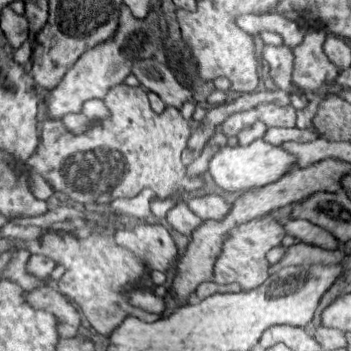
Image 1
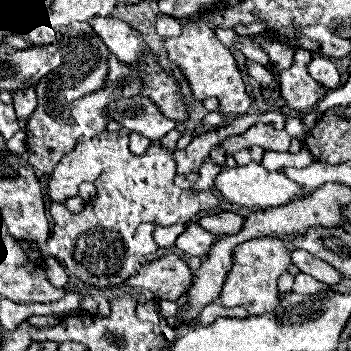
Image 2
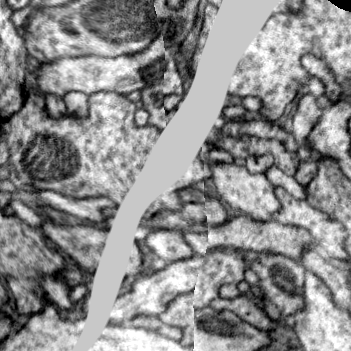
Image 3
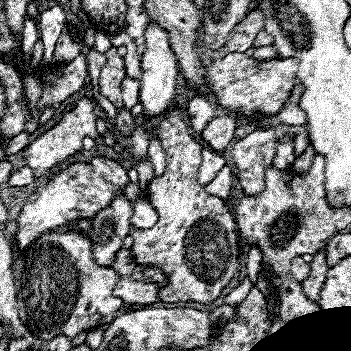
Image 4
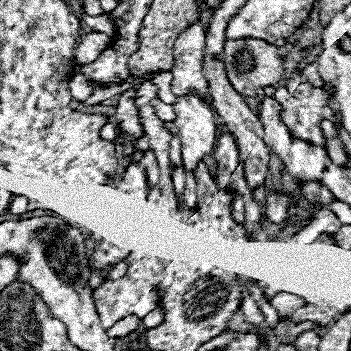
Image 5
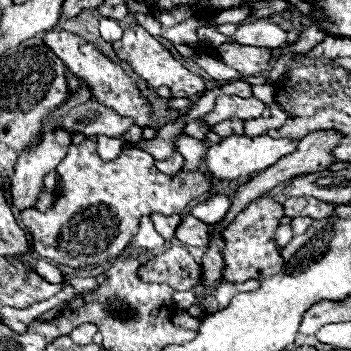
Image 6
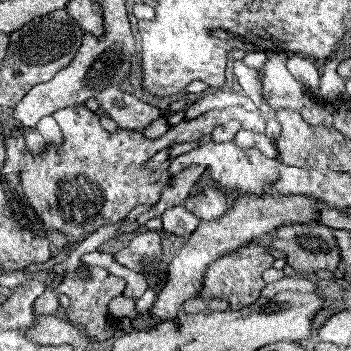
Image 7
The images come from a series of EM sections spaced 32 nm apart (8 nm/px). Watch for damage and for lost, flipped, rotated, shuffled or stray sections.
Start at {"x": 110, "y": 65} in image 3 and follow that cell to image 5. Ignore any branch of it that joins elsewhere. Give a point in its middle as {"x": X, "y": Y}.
{"x": 52, "y": 252}

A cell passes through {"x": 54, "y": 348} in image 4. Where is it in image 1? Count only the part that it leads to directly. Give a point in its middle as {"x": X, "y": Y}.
{"x": 37, "y": 11}

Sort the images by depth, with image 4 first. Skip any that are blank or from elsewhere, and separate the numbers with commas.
4, 6, 2, 1, 3, 7, 5

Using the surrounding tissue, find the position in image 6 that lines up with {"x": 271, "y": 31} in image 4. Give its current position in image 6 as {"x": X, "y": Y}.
{"x": 307, "y": 227}

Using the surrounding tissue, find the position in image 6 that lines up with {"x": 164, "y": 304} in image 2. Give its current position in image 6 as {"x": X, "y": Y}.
{"x": 176, "y": 295}

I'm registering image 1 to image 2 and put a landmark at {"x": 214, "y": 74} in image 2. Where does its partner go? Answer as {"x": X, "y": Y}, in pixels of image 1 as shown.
{"x": 227, "y": 56}

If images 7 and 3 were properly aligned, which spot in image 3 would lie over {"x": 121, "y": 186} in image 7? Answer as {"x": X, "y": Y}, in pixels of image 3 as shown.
{"x": 96, "y": 168}

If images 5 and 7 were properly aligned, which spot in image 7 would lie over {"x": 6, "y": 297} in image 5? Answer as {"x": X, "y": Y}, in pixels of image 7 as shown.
{"x": 68, "y": 25}

